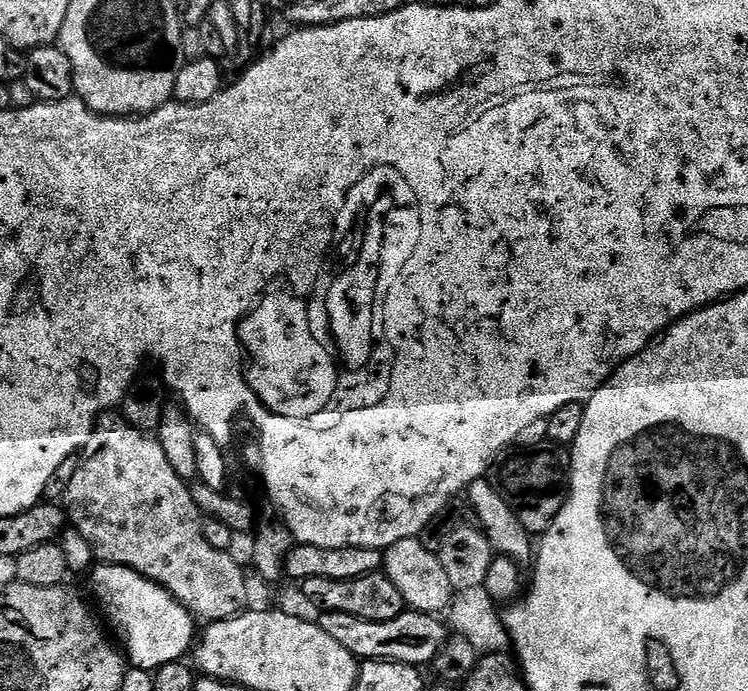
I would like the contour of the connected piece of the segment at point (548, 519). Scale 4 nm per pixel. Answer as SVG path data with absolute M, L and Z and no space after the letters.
M545 442L509 451L491 469L490 479L498 494L506 498L510 510L518 514L518 522L522 522L524 529L529 534L543 534L562 510L571 466L572 458L567 447Z

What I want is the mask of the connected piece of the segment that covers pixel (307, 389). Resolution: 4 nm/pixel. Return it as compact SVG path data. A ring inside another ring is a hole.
M287 296L268 300L260 312L244 324L243 335L253 358L251 381L254 395L263 404L288 410L286 408L295 402L296 396L313 396L315 403L331 400L328 393L332 392L332 366L319 344L309 336L300 304L295 305L295 301L288 300Z

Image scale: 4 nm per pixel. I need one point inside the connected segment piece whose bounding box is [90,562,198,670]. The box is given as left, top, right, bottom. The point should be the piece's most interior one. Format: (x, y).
(158, 630)

